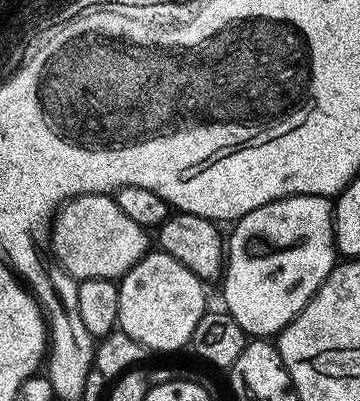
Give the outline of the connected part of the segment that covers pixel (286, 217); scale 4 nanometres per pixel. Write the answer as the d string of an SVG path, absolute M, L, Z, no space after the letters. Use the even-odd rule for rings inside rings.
M283 198L250 212L231 227L232 238L227 239L223 309L256 340L275 339L310 304L322 284L338 265L336 246L336 216L334 206L326 198Z

